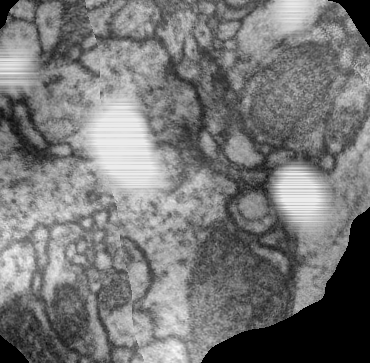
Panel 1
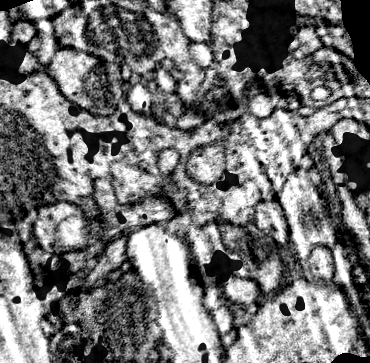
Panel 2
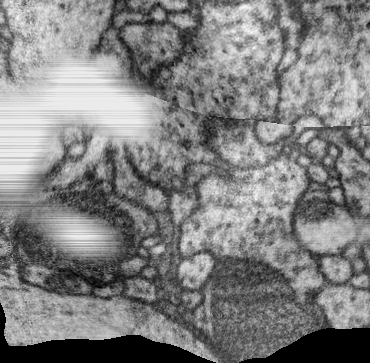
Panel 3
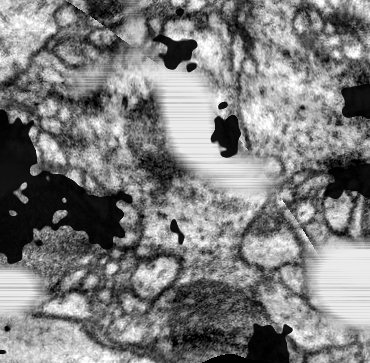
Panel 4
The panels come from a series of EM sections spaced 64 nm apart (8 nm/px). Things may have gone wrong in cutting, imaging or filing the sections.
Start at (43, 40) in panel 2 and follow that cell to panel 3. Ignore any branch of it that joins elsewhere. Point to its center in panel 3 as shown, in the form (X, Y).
(354, 252)

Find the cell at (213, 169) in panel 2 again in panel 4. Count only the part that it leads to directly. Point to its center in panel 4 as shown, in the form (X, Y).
(316, 116)

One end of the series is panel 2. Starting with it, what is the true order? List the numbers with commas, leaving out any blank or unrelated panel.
2, 1, 3, 4

